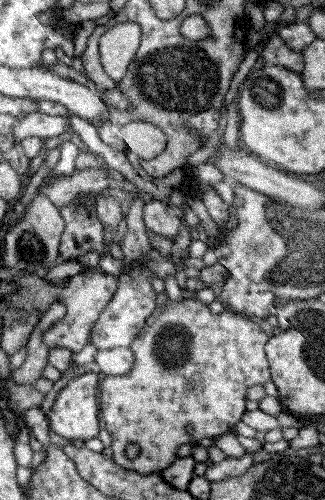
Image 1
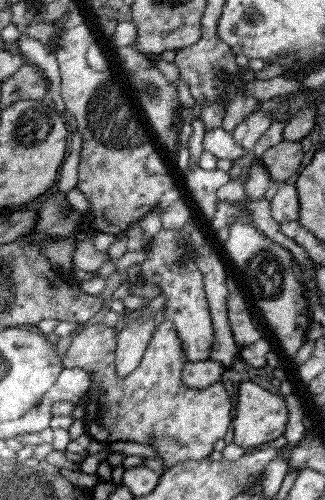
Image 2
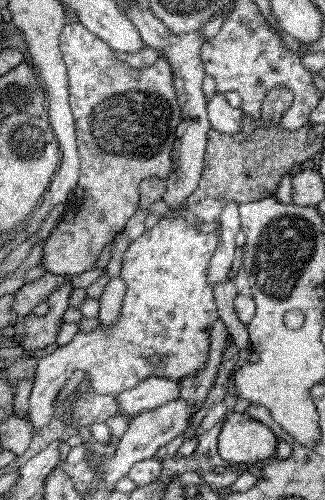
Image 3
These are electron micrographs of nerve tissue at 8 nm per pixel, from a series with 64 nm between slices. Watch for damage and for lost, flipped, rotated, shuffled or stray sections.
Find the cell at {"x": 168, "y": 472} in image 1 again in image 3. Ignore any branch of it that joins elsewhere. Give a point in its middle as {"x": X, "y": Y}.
{"x": 144, "y": 473}

